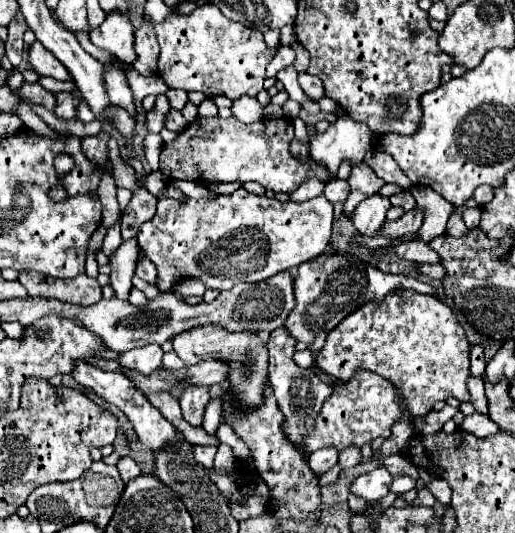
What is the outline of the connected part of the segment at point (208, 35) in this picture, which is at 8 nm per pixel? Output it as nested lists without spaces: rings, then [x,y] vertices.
[[[211,2],[205,6],[199,6],[193,14],[175,14],[169,12],[167,18],[161,24],[155,24],[155,34],[161,46],[161,54],[157,60],[157,76],[169,86],[169,88],[183,88],[187,92],[197,90],[203,92],[207,98],[215,96],[227,96],[229,100],[237,100],[243,94],[257,96],[263,90],[265,80],[265,66],[275,56],[277,48],[267,48],[263,42],[261,32],[253,32],[251,28],[245,28],[243,24],[237,24],[229,18],[225,18],[219,8]]]

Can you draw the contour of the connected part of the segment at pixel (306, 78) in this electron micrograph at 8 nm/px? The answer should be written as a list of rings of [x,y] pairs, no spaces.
[[[307,72],[299,74],[299,84],[301,84],[301,88],[305,90],[305,94],[307,94],[311,100],[319,100],[319,98],[323,98],[323,94],[325,94],[323,82],[321,82],[317,76],[311,76],[311,74],[307,74]]]

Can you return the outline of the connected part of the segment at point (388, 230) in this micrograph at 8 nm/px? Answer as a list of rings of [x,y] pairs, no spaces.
[[[415,206],[413,210],[405,212],[403,218],[395,220],[395,222],[385,222],[385,226],[381,228],[381,234],[389,234],[389,236],[407,236],[407,234],[415,234],[419,232],[421,224],[423,224],[423,210],[419,206]]]

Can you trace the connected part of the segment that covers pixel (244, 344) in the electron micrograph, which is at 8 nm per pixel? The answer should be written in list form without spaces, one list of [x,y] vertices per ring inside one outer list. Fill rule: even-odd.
[[[203,324],[191,330],[185,330],[173,338],[173,346],[177,356],[185,362],[185,366],[193,366],[203,360],[223,360],[233,368],[233,374],[227,376],[227,392],[241,410],[255,410],[255,406],[263,404],[263,386],[267,380],[267,364],[269,364],[269,348],[265,336],[259,332],[229,332],[219,324]]]

